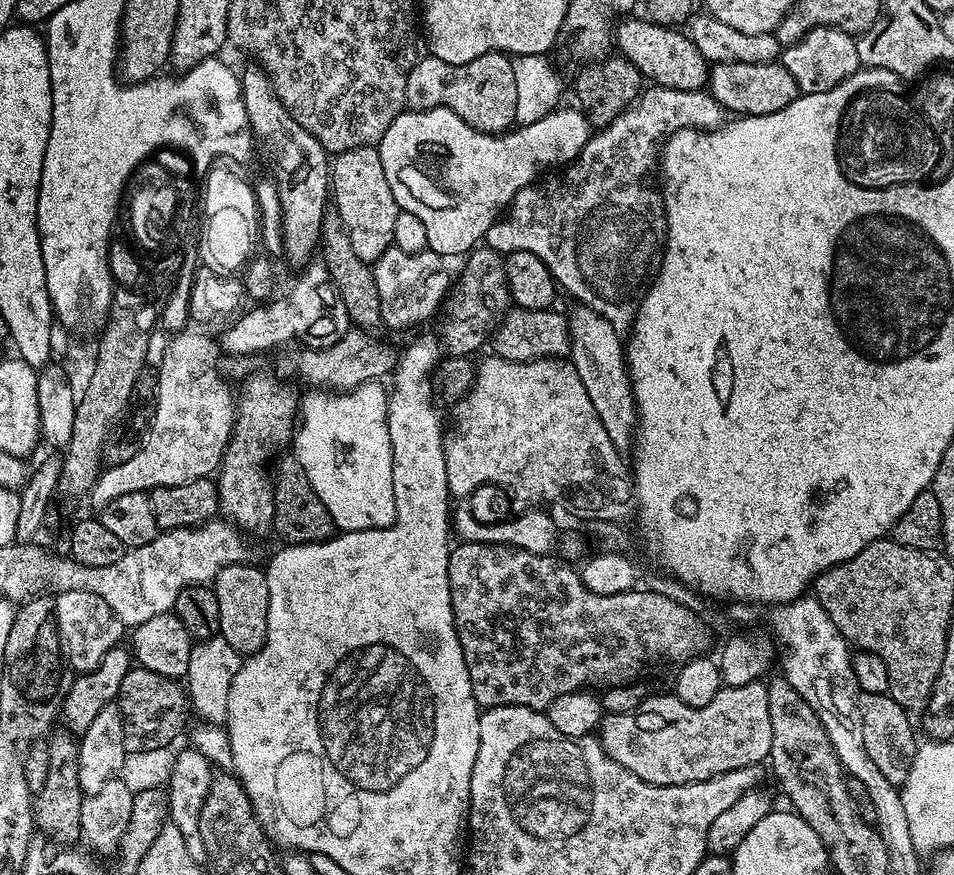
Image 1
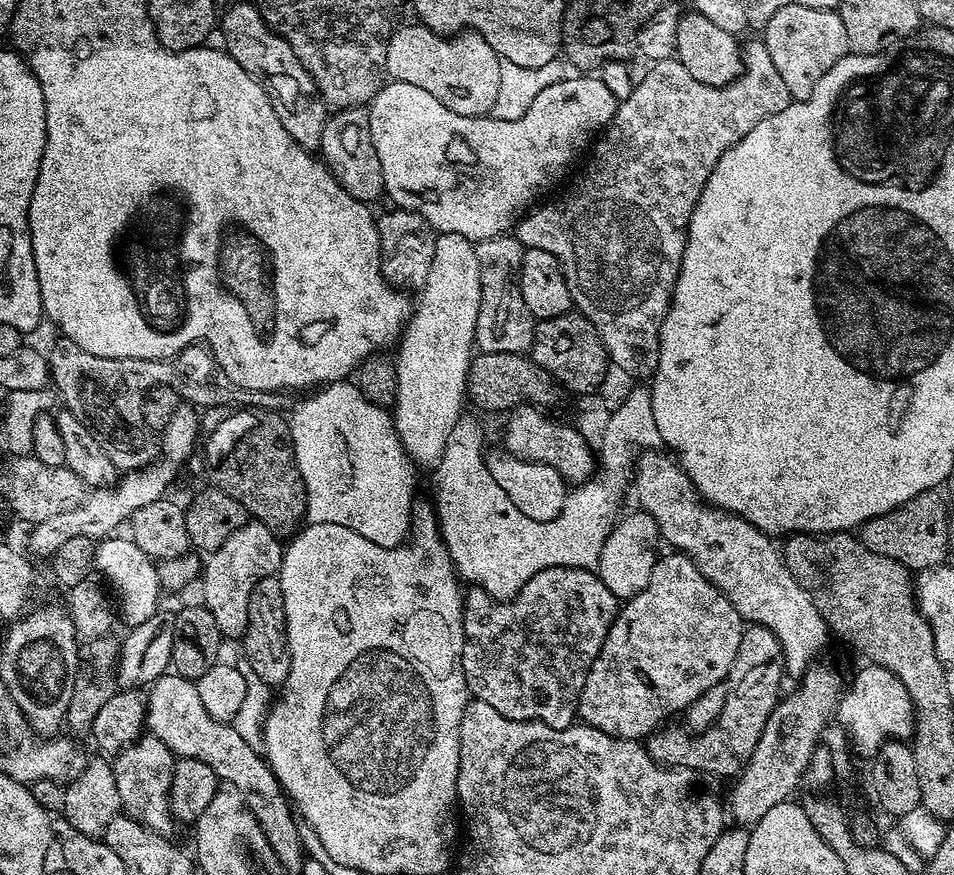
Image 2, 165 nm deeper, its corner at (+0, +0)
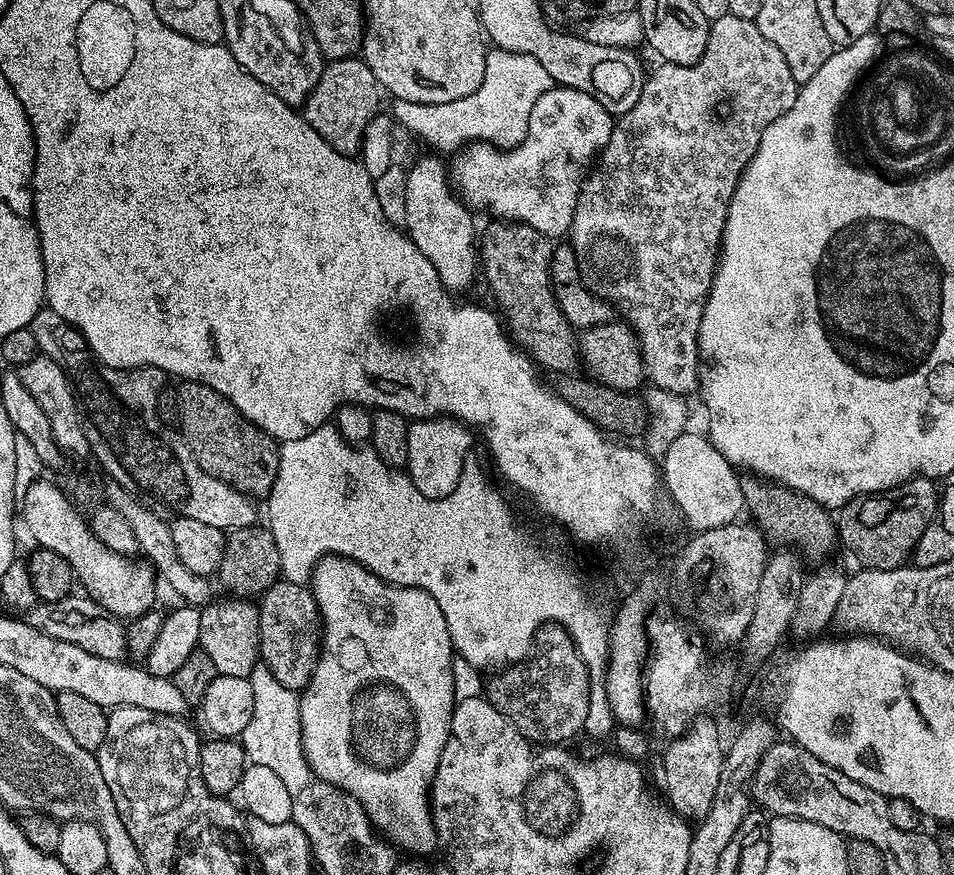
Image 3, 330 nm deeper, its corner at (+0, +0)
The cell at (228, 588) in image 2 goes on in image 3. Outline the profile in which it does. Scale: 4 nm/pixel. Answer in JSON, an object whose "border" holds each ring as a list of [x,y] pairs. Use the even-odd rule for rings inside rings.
{"border":[[[217,599],[203,605],[200,614],[200,648],[208,655],[210,662],[214,662],[217,676],[249,677],[260,660],[260,610],[251,599],[231,599]]]}

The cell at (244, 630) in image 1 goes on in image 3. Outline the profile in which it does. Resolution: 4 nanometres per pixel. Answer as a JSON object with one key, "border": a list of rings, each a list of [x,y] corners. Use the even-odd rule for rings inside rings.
{"border":[[[281,578],[259,597],[258,607],[260,660],[268,667],[270,674],[274,674],[274,678],[286,686],[286,690],[299,693],[308,687],[314,674],[322,643],[320,611],[311,587]]]}

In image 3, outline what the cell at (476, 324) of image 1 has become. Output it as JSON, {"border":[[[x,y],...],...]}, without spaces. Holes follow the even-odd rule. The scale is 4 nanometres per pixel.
{"border":[[[492,222],[485,232],[483,229],[482,235],[479,237],[478,264],[482,269],[482,280],[484,276],[493,298],[496,299],[495,307],[502,313],[507,331],[513,341],[516,341],[519,347],[527,352],[541,369],[549,368],[552,374],[572,374],[582,364],[580,346],[577,333],[572,324],[566,322],[566,318],[554,298],[552,275],[550,274],[553,247],[553,241],[538,230],[534,230],[534,226],[519,222]]]}

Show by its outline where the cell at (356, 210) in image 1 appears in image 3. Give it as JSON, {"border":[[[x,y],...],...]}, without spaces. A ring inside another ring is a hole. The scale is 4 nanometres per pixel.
{"border":[[[347,56],[341,60],[328,60],[324,73],[318,78],[318,86],[314,86],[302,105],[302,115],[325,142],[334,146],[334,150],[344,156],[356,156],[361,151],[366,126],[381,111],[380,96],[382,89],[378,78],[374,78],[374,70],[370,70],[363,58]]]}

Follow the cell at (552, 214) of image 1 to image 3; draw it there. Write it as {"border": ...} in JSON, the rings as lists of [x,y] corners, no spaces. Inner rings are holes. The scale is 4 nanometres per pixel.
{"border":[[[731,14],[711,21],[708,29],[708,45],[698,62],[690,66],[663,62],[657,65],[653,72],[651,69],[647,73],[638,102],[634,102],[634,106],[630,106],[630,110],[626,110],[626,114],[613,123],[610,142],[604,147],[594,167],[584,178],[584,185],[580,187],[572,219],[570,243],[584,284],[599,300],[612,305],[619,315],[621,312],[625,316],[621,317],[635,332],[636,340],[640,343],[645,377],[655,387],[688,398],[691,397],[691,392],[693,395],[698,388],[696,335],[702,322],[704,304],[708,301],[708,292],[712,289],[712,280],[716,277],[716,265],[720,263],[720,243],[724,237],[724,227],[730,202],[734,198],[734,190],[746,166],[754,158],[766,126],[770,126],[774,118],[788,115],[790,106],[794,106],[798,86],[794,82],[794,74],[790,74],[790,66],[786,66],[786,58],[782,58],[782,50],[778,50],[774,42],[766,42],[766,38],[762,38],[762,30],[758,30],[758,26],[753,21]]]}

